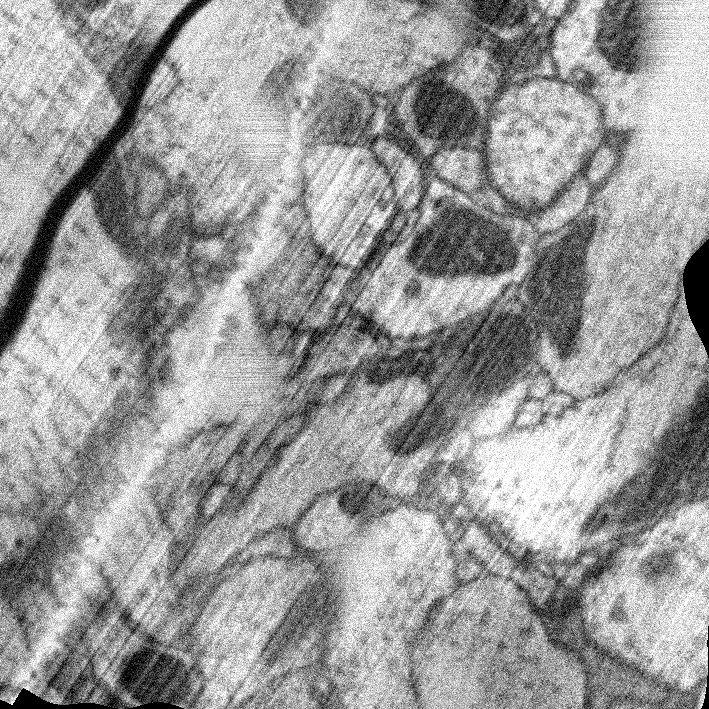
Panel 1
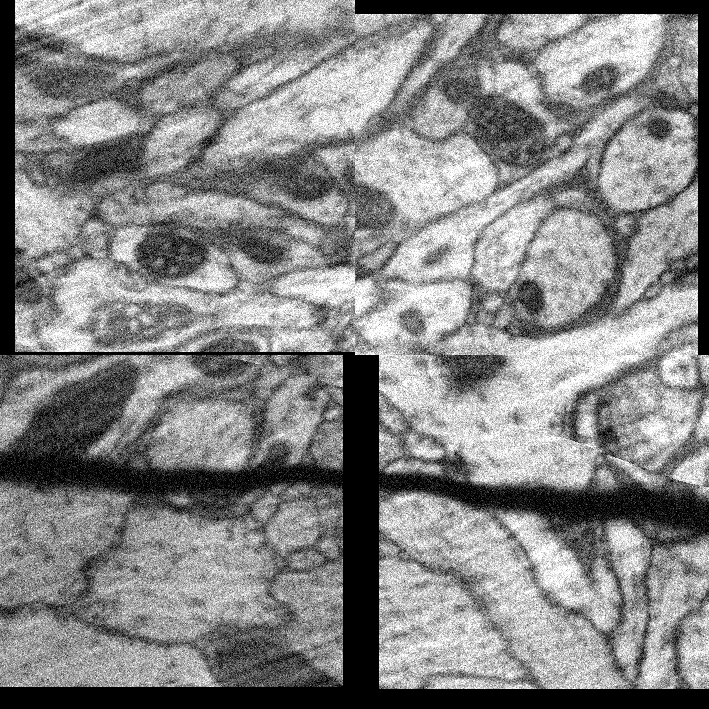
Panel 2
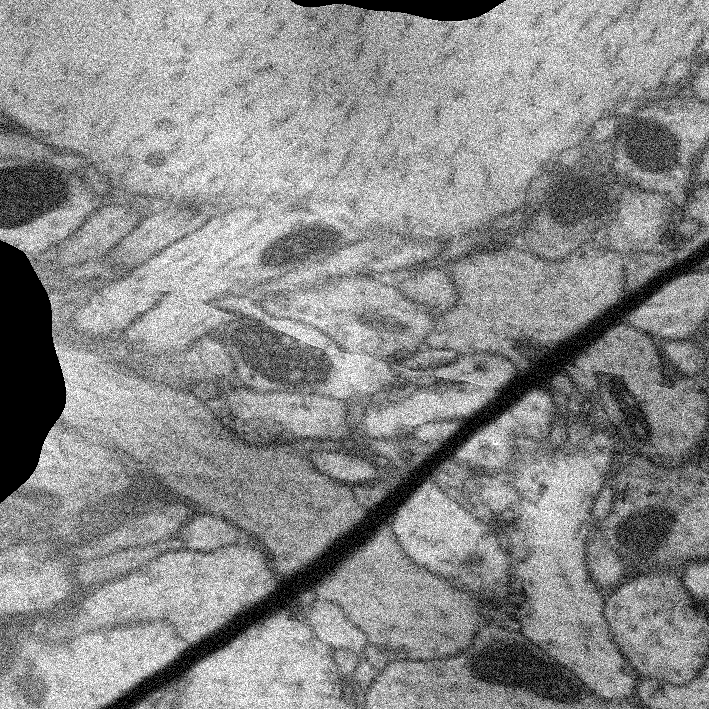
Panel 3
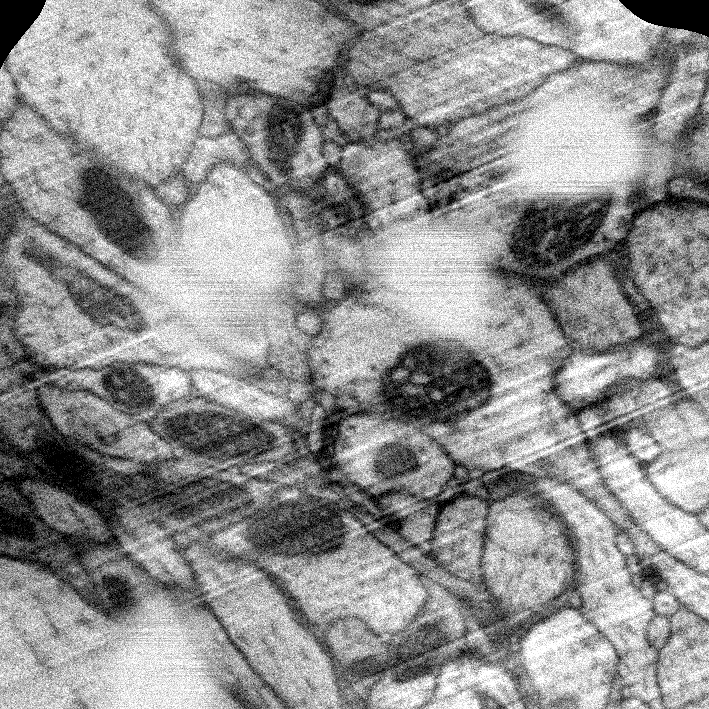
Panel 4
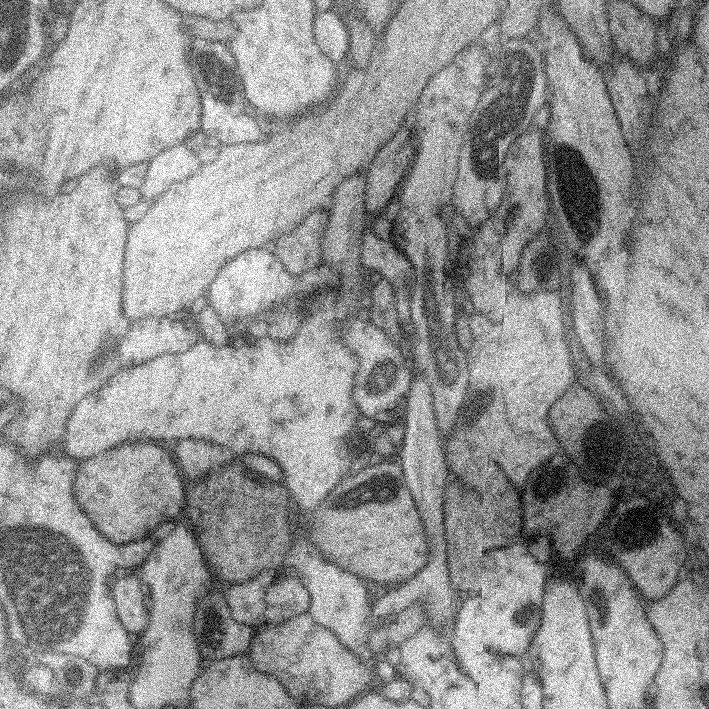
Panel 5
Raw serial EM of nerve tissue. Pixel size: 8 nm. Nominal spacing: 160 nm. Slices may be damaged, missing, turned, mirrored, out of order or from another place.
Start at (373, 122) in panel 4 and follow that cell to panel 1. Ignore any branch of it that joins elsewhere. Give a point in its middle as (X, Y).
(498, 414)

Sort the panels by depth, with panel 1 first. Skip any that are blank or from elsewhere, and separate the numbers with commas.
1, 3, 5, 2, 4

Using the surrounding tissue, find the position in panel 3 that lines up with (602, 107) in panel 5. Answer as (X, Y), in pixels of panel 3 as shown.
(217, 227)

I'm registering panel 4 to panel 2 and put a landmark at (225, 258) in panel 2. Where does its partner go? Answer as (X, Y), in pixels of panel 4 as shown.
(192, 406)

